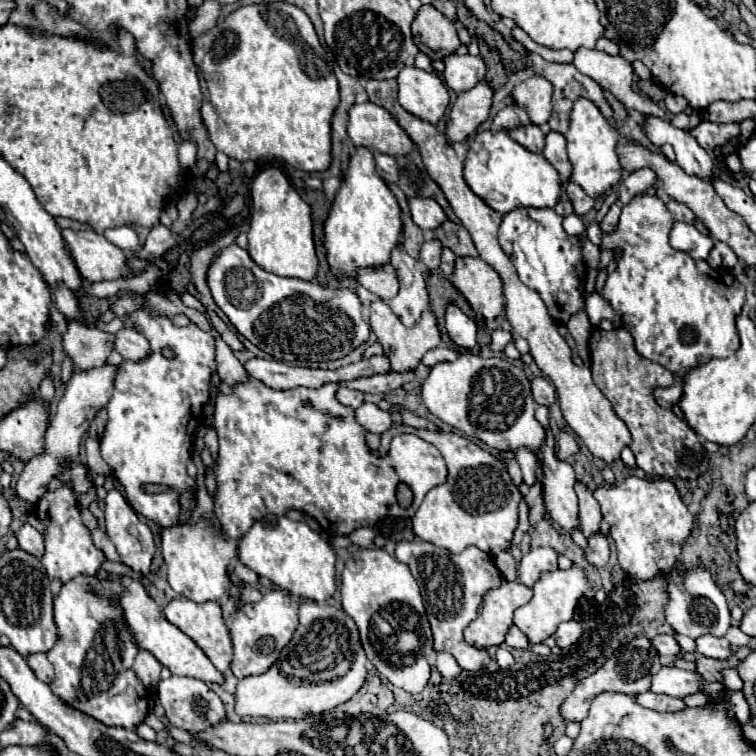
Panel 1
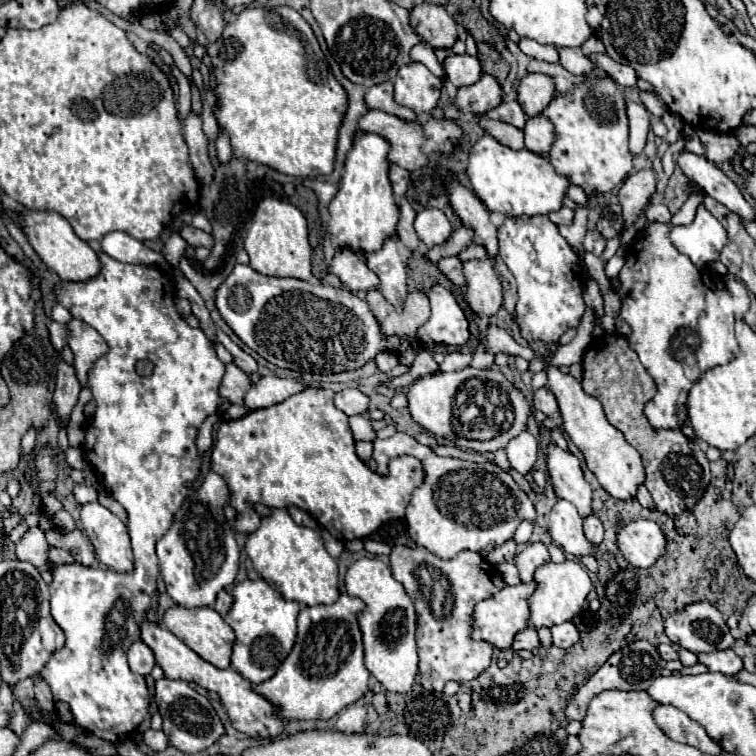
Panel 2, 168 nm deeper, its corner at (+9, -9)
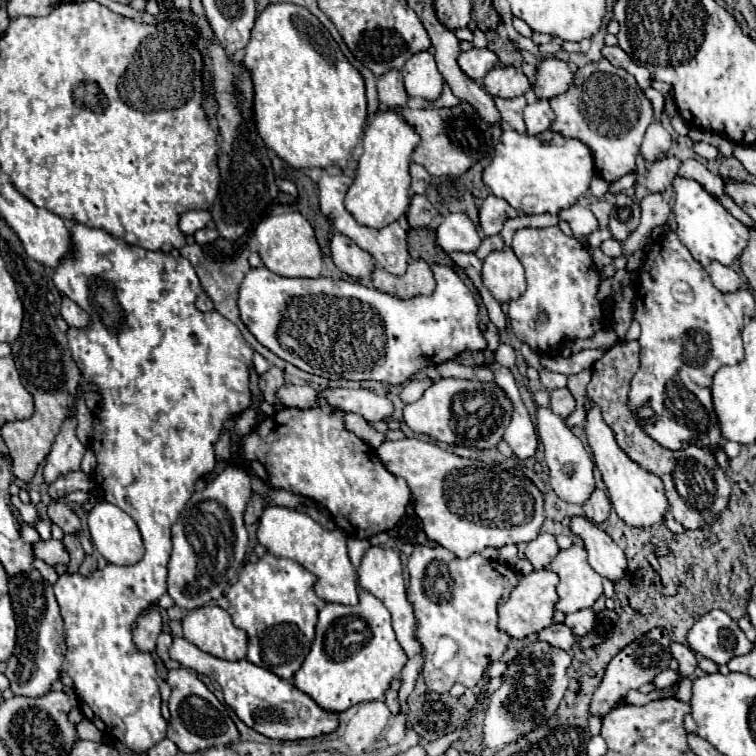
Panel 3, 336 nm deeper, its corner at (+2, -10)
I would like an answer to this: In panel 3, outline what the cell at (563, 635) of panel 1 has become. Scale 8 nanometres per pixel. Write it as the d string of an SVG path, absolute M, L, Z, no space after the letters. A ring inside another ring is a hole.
M582 609L582 611L576 611L576 613L566 615L566 621L564 621L564 623L570 627L570 631L572 631L576 637L582 637L582 635L586 635L588 631L592 631L594 617L596 617L596 613L594 613L592 609Z

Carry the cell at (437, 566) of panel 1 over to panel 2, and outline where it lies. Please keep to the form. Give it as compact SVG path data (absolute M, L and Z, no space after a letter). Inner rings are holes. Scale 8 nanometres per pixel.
M395 546L391 552L391 572L397 582L403 584L405 592L415 604L417 610L417 648L419 648L419 676L421 676L421 686L429 692L441 692L445 682L455 680L455 682L469 682L477 678L483 670L489 668L491 654L493 654L493 644L489 642L477 642L471 638L473 630L473 608L477 602L489 598L493 592L503 588L503 582L499 578L499 572L481 556L475 552L461 552L451 560L441 560L427 548L407 548L407 546Z

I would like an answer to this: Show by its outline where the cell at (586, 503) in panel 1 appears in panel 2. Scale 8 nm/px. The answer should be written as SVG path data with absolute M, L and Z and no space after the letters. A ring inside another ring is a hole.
M549 444L547 452L547 474L555 494L563 500L573 502L579 514L585 518L591 514L591 486L583 476L579 458L571 450L563 450L557 444Z

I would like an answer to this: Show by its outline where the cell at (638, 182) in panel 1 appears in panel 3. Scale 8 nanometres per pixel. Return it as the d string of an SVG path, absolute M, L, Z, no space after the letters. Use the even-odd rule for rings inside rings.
M660 157L648 167L648 175L636 185L636 199L644 199L644 195L652 193L664 193L670 185L672 179L676 177L680 161L674 157Z

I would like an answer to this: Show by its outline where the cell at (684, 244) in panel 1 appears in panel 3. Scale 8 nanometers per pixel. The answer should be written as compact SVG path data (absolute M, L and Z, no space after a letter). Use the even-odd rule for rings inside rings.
M676 177L674 179L674 191L676 191L676 203L674 203L674 215L676 215L676 235L678 239L688 247L692 257L700 261L702 265L710 265L712 261L720 261L722 265L732 265L732 261L742 253L742 249L748 243L748 227L734 219L716 197L704 191L704 187L696 181Z

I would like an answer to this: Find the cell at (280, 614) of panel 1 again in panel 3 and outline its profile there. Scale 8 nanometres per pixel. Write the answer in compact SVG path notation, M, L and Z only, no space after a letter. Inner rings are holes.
M266 553L256 563L242 567L238 581L228 589L230 601L228 613L236 627L248 635L246 659L258 667L280 675L280 679L292 679L314 641L314 625L322 601L314 595L316 577L302 565L290 559L278 559Z

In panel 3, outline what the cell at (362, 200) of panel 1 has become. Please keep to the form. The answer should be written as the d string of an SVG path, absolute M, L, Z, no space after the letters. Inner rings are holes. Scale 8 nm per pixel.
M378 111L368 123L362 145L364 153L358 161L356 177L346 193L346 211L364 227L380 229L398 221L410 205L410 155L418 145L418 135L396 111Z

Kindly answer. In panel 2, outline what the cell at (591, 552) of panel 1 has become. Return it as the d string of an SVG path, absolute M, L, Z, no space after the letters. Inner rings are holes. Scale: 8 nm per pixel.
M589 514L587 518L583 518L583 528L585 528L585 536L587 536L595 546L599 546L601 538L603 538L603 524L601 524L601 520L599 520L595 514Z

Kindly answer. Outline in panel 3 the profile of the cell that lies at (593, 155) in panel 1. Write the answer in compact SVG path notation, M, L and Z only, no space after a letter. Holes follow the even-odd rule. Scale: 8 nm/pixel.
M606 59L580 67L574 73L572 87L566 93L554 97L550 107L556 113L552 131L564 135L566 139L580 139L584 145L588 145L598 177L614 183L620 177L634 173L634 159L640 151L646 127L654 121L654 117L650 101L644 97L630 73L614 67Z

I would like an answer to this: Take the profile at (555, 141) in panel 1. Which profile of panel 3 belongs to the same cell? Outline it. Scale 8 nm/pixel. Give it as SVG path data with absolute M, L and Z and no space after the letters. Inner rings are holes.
M546 99L530 101L528 107L524 109L524 121L528 127L528 135L538 135L542 131L548 131L552 127L552 109Z

